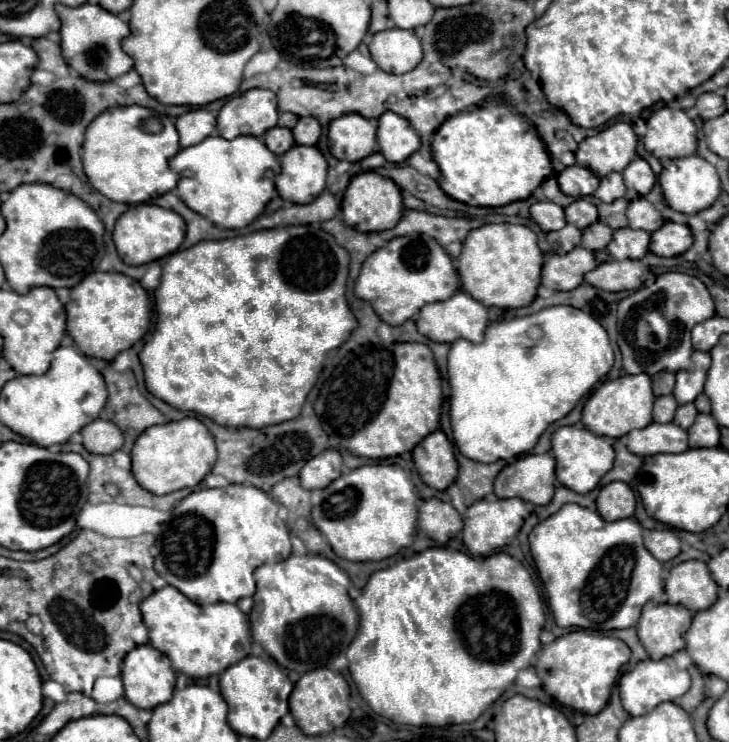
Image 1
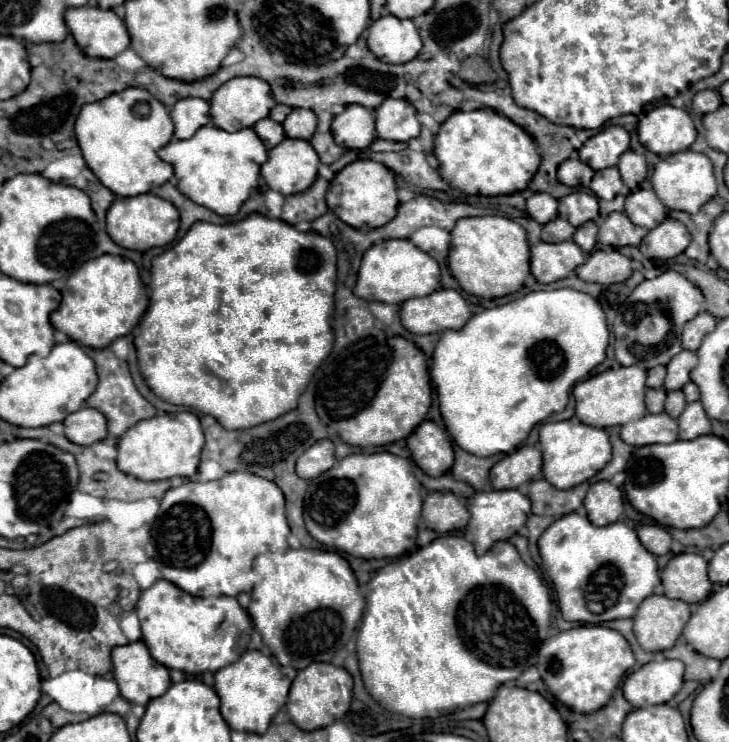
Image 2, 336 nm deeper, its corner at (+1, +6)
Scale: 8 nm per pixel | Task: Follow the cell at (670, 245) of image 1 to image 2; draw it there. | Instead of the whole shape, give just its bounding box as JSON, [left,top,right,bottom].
[640,218,690,260]

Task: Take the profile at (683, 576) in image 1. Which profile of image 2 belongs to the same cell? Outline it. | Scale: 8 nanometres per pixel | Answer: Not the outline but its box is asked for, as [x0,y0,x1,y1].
[662,552,712,602]

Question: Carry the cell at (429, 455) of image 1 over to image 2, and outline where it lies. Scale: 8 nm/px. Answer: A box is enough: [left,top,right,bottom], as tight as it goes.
[408,420,454,476]

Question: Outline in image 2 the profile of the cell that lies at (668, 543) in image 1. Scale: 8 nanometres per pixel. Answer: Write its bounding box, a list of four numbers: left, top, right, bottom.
[638,524,672,556]

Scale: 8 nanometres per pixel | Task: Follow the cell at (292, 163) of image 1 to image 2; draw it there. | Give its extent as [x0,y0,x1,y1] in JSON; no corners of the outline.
[262,138,318,196]

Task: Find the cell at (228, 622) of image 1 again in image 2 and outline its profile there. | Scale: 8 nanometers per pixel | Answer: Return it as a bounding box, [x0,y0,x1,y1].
[136,580,252,674]

